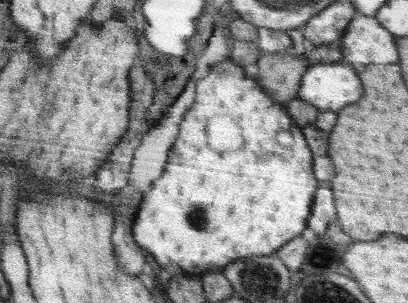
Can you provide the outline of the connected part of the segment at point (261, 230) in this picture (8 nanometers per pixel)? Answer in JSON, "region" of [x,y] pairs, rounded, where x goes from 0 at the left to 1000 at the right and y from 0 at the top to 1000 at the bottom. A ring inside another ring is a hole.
{"region":[[[566,198],[537,205],[532,215],[515,218],[515,238],[500,257],[483,264],[483,314],[478,314],[471,350],[458,360],[444,413],[439,413],[439,439],[434,442],[434,472],[424,472],[409,545],[404,545],[400,578],[373,604],[373,620],[348,647],[348,663],[331,703],[324,733],[324,782],[341,815],[355,828],[365,828],[380,851],[380,861],[395,884],[404,888],[414,908],[458,908],[480,914],[515,894],[547,894],[554,875],[571,868],[578,855],[593,848],[615,848],[618,842],[664,842],[676,835],[686,815],[701,809],[718,785],[740,776],[752,729],[752,703],[762,710],[767,690],[772,644],[777,644],[777,597],[767,584],[767,518],[760,485],[752,479],[750,459],[740,442],[740,422],[733,422],[718,393],[711,389],[699,363],[699,340],[676,333],[652,310],[652,300],[620,261],[603,254],[600,231],[591,218],[571,208]],[[684,432],[708,432],[713,459],[679,459]]]}

